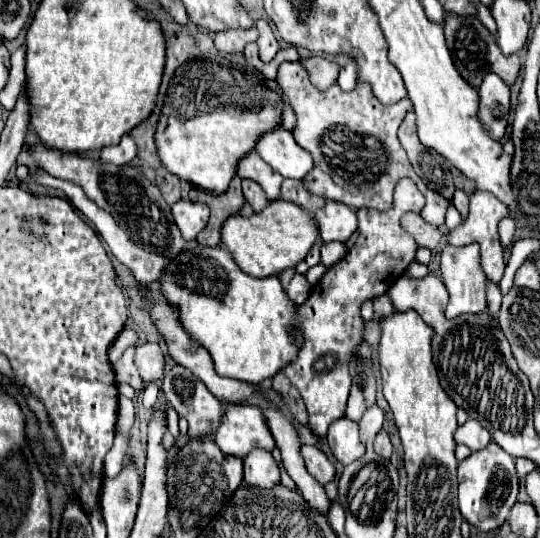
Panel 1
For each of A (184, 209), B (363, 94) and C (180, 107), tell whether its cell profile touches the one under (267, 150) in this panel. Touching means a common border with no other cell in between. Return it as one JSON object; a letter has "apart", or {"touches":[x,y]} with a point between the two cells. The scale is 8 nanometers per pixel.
{"A":"apart","B":{"touches":[306,151]},"C":{"touches":[265,134]}}

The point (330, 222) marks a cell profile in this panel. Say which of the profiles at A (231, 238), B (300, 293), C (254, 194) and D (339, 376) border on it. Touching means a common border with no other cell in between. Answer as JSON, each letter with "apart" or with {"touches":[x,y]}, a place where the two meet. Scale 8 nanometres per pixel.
{"A":{"touches":[316,225]},"B":"apart","C":"apart","D":{"touches":[357,219]}}

